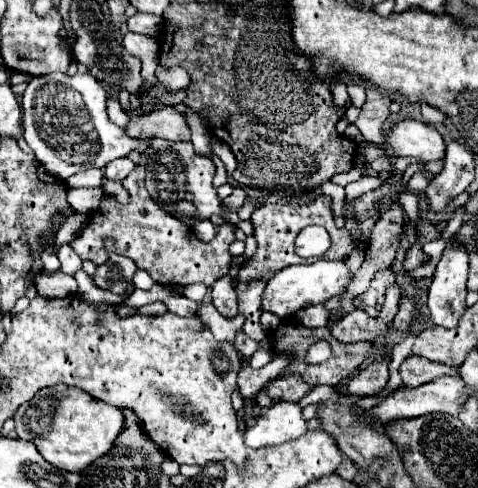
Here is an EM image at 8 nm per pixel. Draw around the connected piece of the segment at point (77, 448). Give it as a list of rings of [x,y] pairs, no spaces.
[[[64,384],[40,390],[36,398],[20,406],[14,422],[18,438],[34,442],[46,462],[66,472],[80,472],[100,458],[100,454],[106,454],[124,426],[122,412],[116,406],[108,406],[106,402],[84,394],[84,390]]]

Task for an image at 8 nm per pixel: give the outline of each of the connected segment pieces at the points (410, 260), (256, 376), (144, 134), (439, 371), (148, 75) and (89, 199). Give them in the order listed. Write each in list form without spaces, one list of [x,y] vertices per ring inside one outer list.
[[[418,236],[411,248],[407,251],[403,268],[405,270],[412,270],[415,266],[421,266],[422,263],[428,258],[428,255],[423,252],[423,245],[420,243]]]
[[[276,358],[266,364],[260,370],[254,370],[250,366],[242,366],[240,374],[238,374],[238,388],[240,388],[240,396],[244,400],[254,398],[270,380],[274,380],[278,376],[278,372],[284,370],[284,366],[288,366],[288,358]]]
[[[170,106],[154,110],[146,116],[132,114],[124,132],[130,138],[140,138],[140,140],[150,140],[150,138],[164,138],[168,142],[190,140],[190,128],[184,116]]]
[[[408,356],[400,366],[400,374],[402,374],[404,386],[410,388],[410,386],[420,386],[422,382],[430,382],[432,378],[440,378],[446,374],[458,374],[458,368],[428,362],[420,356]]]
[[[126,32],[124,34],[124,48],[142,60],[142,78],[144,78],[148,88],[154,88],[158,84],[158,80],[154,76],[154,70],[158,66],[158,44],[156,44],[156,40],[148,38],[148,36]]]
[[[70,188],[68,190],[68,206],[78,214],[92,214],[104,196],[102,188]]]

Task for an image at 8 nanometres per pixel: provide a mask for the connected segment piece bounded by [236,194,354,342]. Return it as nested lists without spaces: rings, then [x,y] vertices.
[[[320,194],[314,202],[310,204],[298,204],[298,206],[290,206],[290,204],[260,204],[252,218],[250,218],[252,226],[254,226],[254,238],[258,242],[258,250],[256,254],[250,258],[250,262],[246,266],[240,268],[240,278],[238,278],[238,284],[236,284],[236,294],[238,294],[238,310],[240,314],[246,316],[246,322],[244,322],[244,332],[256,340],[256,342],[262,342],[266,338],[266,332],[264,328],[260,326],[260,314],[262,314],[262,306],[260,306],[260,300],[262,300],[262,292],[264,292],[264,286],[268,284],[268,280],[278,272],[282,270],[284,266],[297,265],[297,264],[311,264],[311,261],[299,257],[294,252],[294,240],[298,236],[298,232],[302,228],[306,228],[306,224],[320,224],[328,230],[330,238],[332,238],[332,246],[328,248],[328,252],[324,254],[326,260],[344,260],[348,258],[348,254],[352,252],[354,244],[350,240],[350,234],[348,230],[338,230],[334,226],[334,216],[332,216],[332,200],[324,194]]]

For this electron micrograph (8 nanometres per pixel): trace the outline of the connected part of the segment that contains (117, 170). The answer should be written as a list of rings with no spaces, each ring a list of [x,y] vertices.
[[[118,158],[118,160],[112,160],[106,168],[104,168],[104,176],[108,180],[114,180],[114,182],[122,182],[132,170],[134,170],[134,162],[128,160],[128,158]]]

